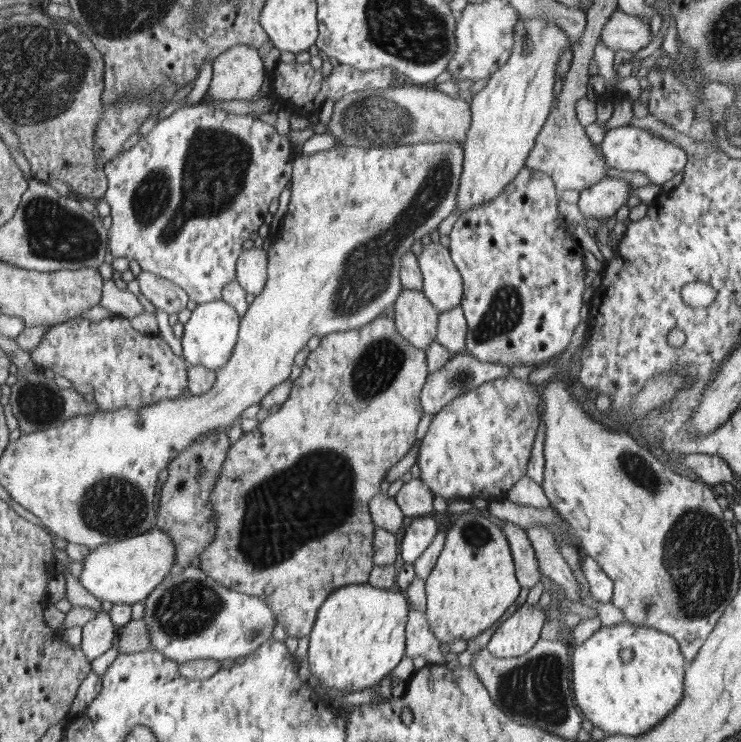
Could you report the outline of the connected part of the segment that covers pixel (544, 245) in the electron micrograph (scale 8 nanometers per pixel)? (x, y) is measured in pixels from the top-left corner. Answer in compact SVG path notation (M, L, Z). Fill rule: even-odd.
M525 167L517 175L517 178L514 178L494 200L490 200L490 202L486 202L482 206L476 206L476 208L466 210L454 223L449 234L449 252L457 265L457 269L461 271L462 278L464 278L465 296L462 298L460 305L463 310L463 316L467 321L465 352L474 355L474 358L477 358L480 362L502 363L509 367L516 365L537 367L544 365L544 360L552 358L554 354L564 352L564 348L568 346L568 342L574 336L574 328L580 322L580 308L584 308L582 306L582 302L584 302L582 294L584 294L584 288L586 288L584 286L584 278L586 278L584 251L580 250L580 246L578 246L576 240L566 238L568 228L565 227L564 222L558 222L558 214L560 212L558 212L558 192L556 190L555 183L550 176L543 174L542 171Z

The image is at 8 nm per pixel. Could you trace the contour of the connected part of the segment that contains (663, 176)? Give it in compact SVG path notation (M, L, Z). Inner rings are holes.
M623 126L606 131L601 151L608 169L624 172L640 172L645 174L652 183L664 186L678 174L682 174L687 163L686 151L666 139L654 137L648 130Z

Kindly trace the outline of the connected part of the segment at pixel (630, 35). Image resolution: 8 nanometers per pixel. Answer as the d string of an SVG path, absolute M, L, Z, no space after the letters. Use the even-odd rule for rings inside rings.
M620 8L616 9L601 32L601 40L605 46L614 50L637 53L653 39L648 21L638 15L626 14Z

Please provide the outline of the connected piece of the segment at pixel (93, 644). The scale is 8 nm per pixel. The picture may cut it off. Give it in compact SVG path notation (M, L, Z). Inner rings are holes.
M102 610L83 626L81 649L86 659L94 661L112 646L114 624L108 612Z

